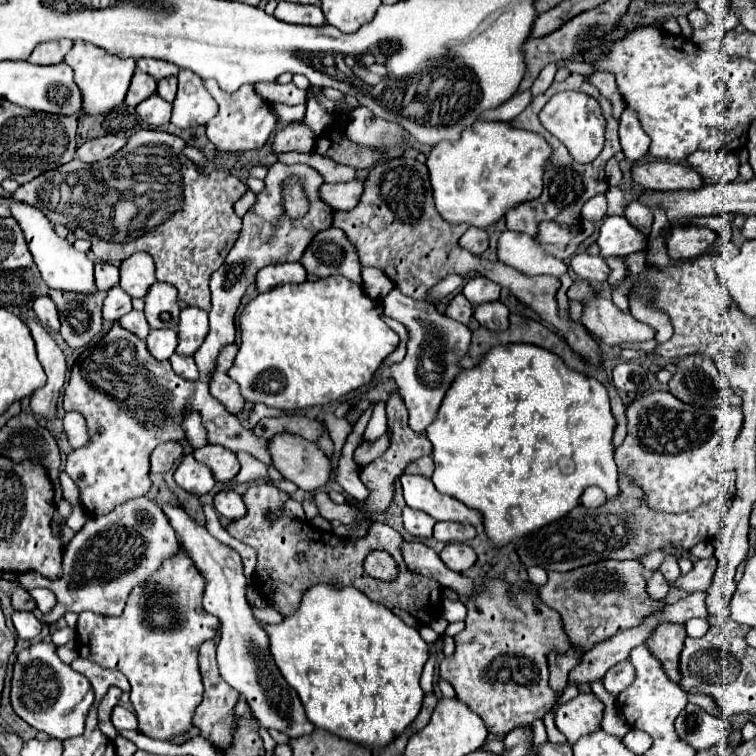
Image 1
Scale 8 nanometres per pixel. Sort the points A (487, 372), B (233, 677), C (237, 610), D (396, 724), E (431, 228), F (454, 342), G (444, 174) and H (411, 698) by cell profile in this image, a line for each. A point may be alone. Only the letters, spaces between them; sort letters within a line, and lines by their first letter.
A
B C
D H
E
F
G

